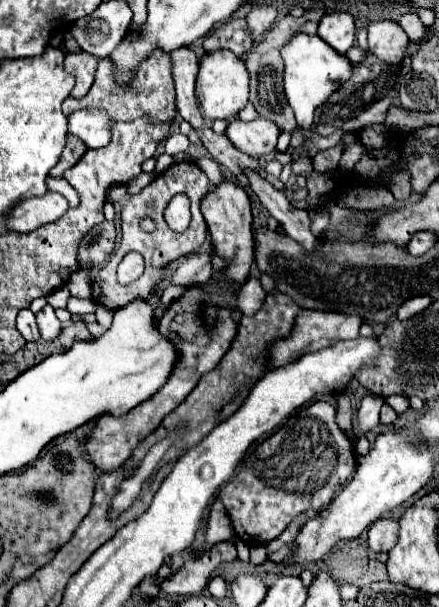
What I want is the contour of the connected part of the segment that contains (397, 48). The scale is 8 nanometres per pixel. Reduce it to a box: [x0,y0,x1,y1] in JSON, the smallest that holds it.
[367,22,407,68]

